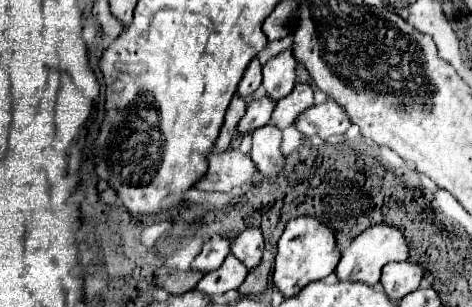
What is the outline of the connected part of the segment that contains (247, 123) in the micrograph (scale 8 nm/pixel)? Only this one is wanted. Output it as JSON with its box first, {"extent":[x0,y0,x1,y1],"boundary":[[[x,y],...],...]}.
{"extent":[238,97,274,135],"boundary":[[[268,97],[248,103],[248,111],[238,123],[238,135],[248,135],[254,129],[260,129],[262,125],[268,125],[268,121],[272,117],[272,111],[274,111],[274,103]]]}

